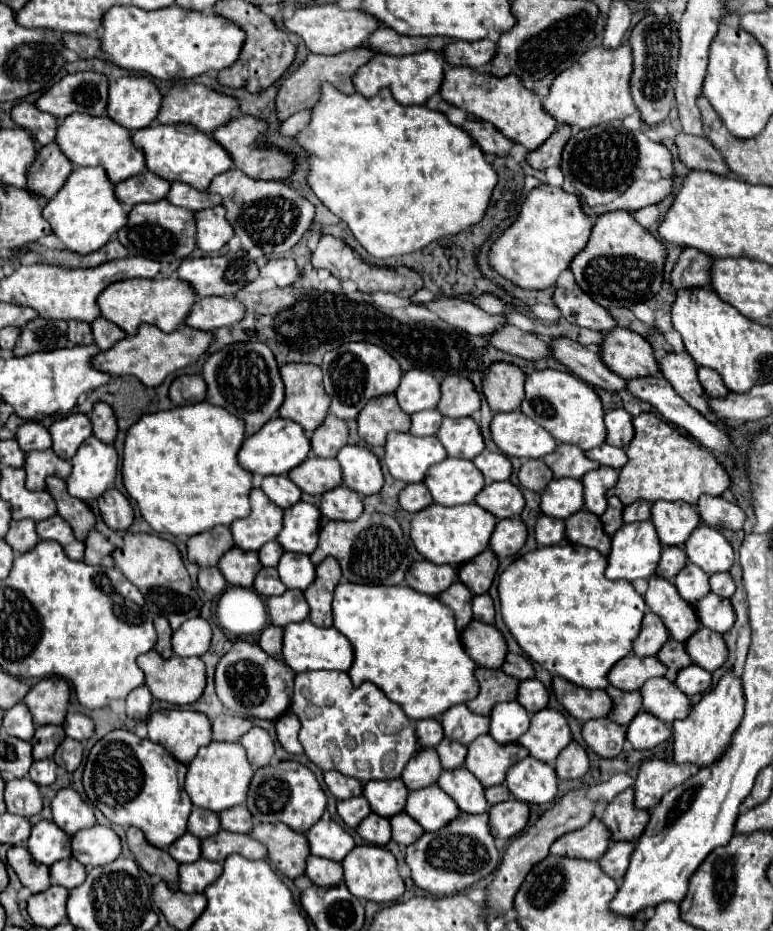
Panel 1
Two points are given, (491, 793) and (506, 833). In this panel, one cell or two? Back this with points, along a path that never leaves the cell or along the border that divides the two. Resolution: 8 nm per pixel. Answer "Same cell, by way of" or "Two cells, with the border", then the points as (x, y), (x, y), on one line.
Two cells, with the border (488, 808), (492, 808), (494, 805), (510, 800), (511, 798)

